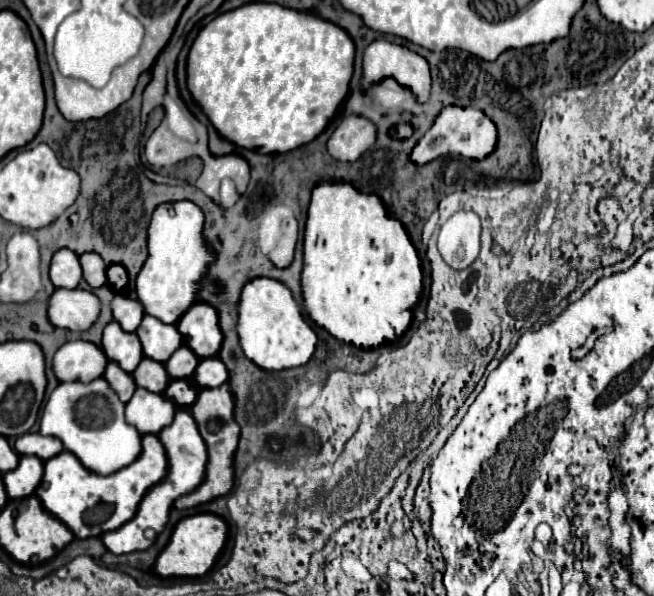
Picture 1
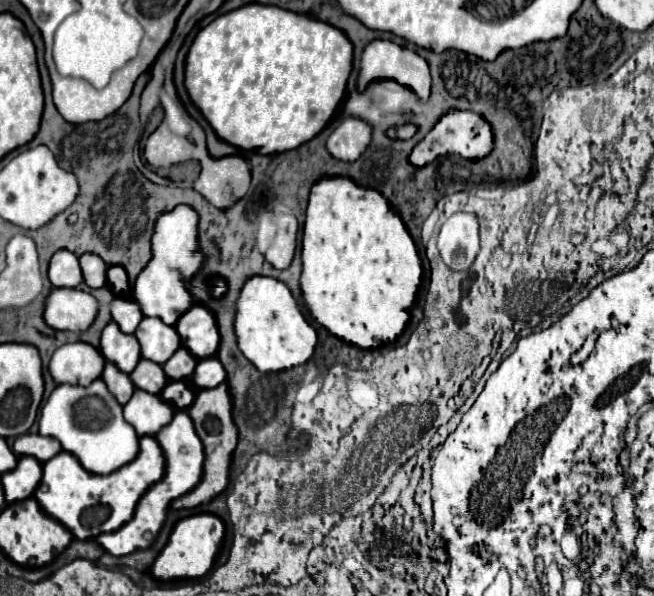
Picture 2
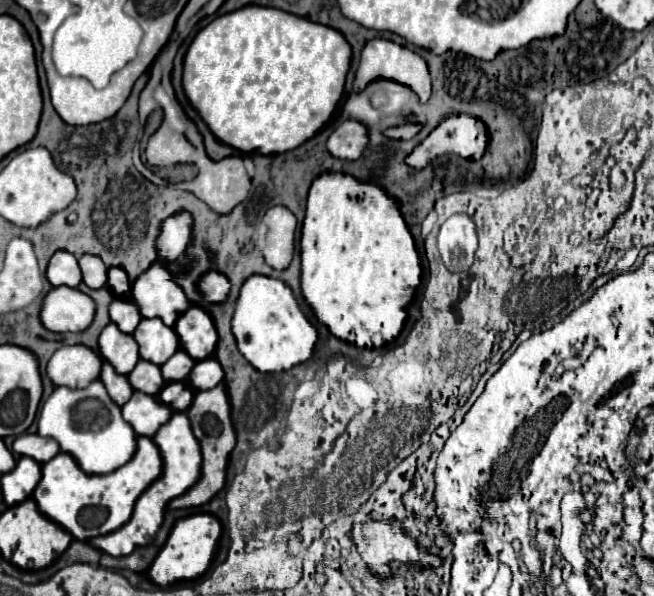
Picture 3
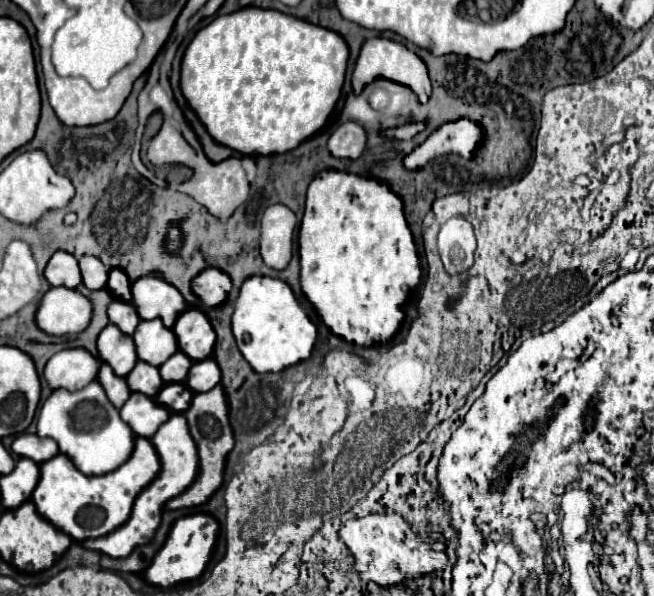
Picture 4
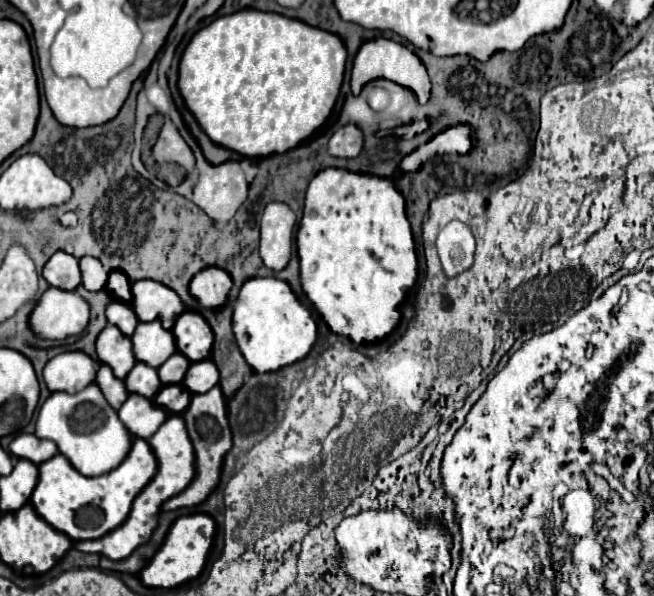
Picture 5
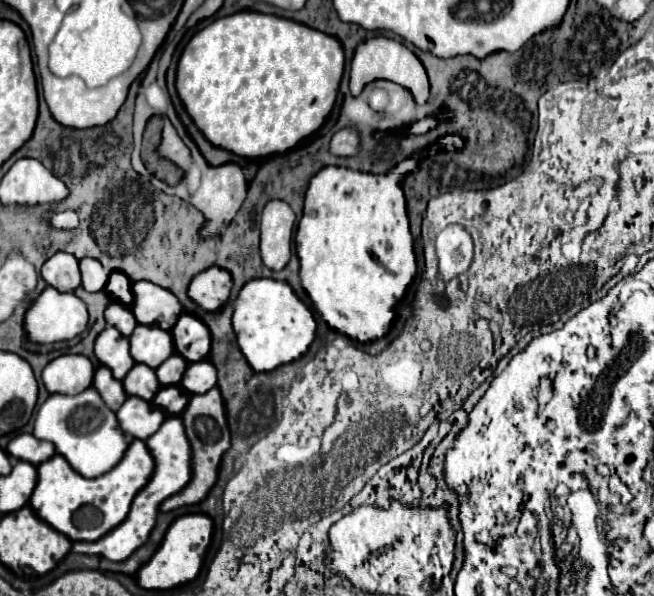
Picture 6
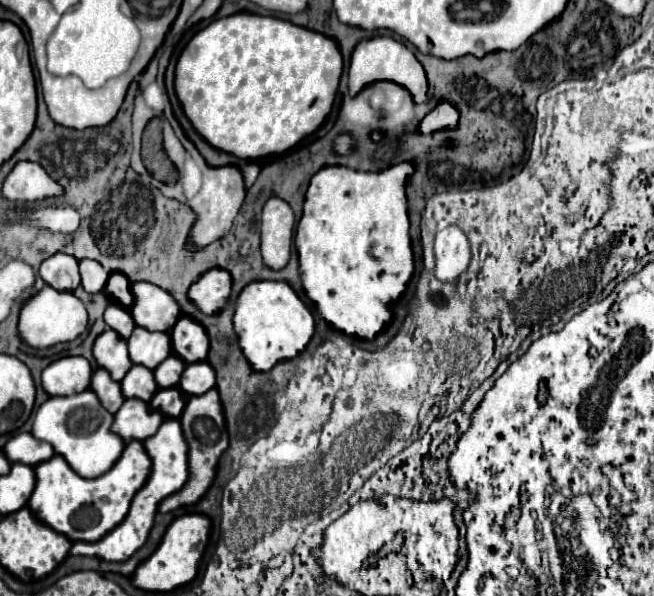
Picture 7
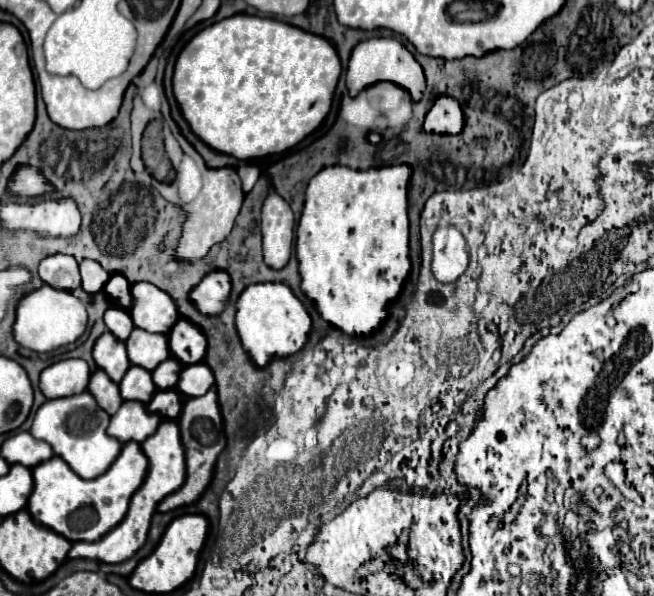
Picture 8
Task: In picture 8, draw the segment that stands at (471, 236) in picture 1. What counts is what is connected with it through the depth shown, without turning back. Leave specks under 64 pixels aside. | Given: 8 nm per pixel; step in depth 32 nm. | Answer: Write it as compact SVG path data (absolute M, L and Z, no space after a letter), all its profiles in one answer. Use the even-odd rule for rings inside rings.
M454 226L442 228L434 234L434 258L432 272L438 282L458 280L468 266L466 238Z

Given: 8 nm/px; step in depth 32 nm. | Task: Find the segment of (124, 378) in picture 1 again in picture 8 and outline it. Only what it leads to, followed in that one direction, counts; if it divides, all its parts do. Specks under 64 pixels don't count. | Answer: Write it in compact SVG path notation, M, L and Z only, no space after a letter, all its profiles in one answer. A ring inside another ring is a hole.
M96 370L96 374L92 374L90 384L88 384L88 392L96 398L98 406L104 408L110 416L116 414L116 410L124 402L124 400L120 400L118 384L114 384L104 370Z

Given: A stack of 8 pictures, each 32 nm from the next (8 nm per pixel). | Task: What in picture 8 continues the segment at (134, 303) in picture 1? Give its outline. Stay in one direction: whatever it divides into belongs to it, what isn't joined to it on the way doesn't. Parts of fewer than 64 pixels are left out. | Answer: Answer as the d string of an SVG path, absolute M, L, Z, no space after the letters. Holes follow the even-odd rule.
M108 308L104 312L104 322L106 322L108 330L120 340L128 340L130 332L134 330L132 318L130 318L128 310L124 310L124 308Z

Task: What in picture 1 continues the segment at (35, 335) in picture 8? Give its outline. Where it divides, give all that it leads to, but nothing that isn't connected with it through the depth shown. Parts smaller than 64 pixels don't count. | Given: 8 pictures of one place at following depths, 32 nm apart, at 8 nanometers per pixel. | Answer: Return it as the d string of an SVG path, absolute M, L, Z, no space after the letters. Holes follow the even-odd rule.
M60 288L48 302L50 322L58 328L88 330L100 316L100 300L96 294L82 288Z

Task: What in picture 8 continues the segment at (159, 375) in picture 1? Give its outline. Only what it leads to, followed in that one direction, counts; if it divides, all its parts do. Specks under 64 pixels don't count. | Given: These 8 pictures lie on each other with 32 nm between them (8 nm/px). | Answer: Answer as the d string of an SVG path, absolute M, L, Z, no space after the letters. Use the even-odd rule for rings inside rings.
M132 366L120 382L120 394L124 400L138 400L148 404L156 392L156 384L152 380L152 372L140 366Z

